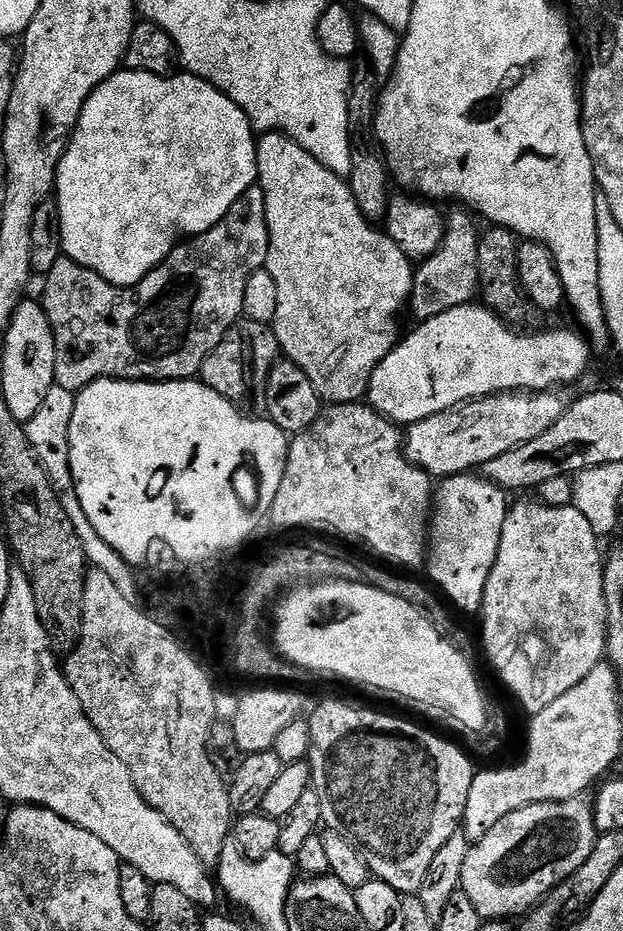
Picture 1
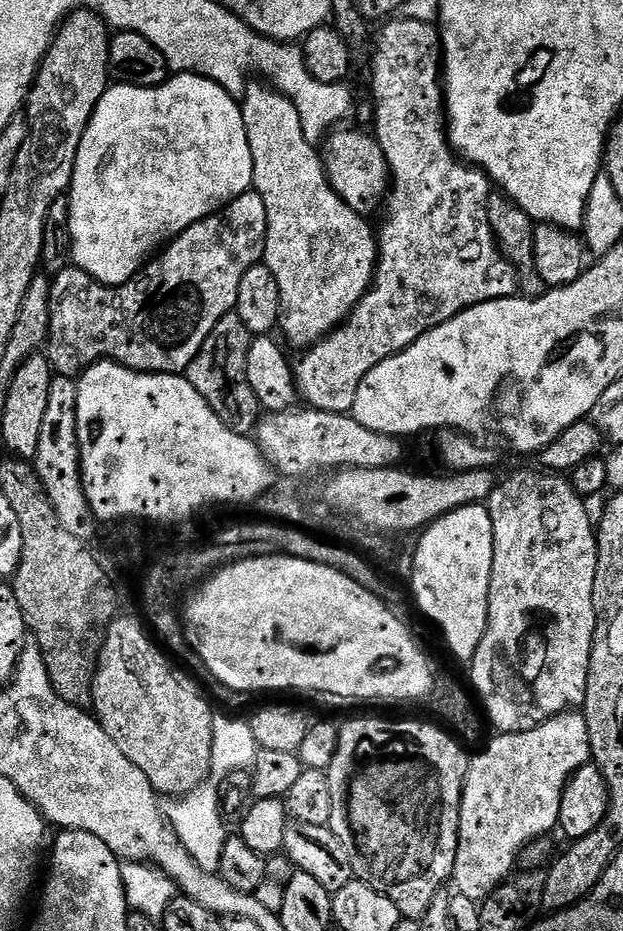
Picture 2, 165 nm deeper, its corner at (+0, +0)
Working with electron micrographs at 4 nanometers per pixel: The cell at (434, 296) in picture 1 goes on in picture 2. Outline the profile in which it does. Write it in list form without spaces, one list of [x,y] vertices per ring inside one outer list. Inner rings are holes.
[[[400,18],[389,19],[383,25],[376,49],[373,47],[370,52],[374,135],[382,146],[382,154],[386,154],[390,173],[390,191],[386,197],[388,217],[378,228],[376,274],[372,287],[356,309],[323,340],[311,345],[301,355],[305,356],[294,364],[299,399],[318,412],[351,413],[354,398],[358,398],[358,386],[362,386],[362,378],[366,378],[374,366],[406,350],[419,336],[458,313],[482,302],[515,297],[518,292],[516,267],[504,257],[490,226],[488,199],[494,185],[487,174],[461,160],[448,142],[442,45],[437,25],[424,20],[396,19]]]

